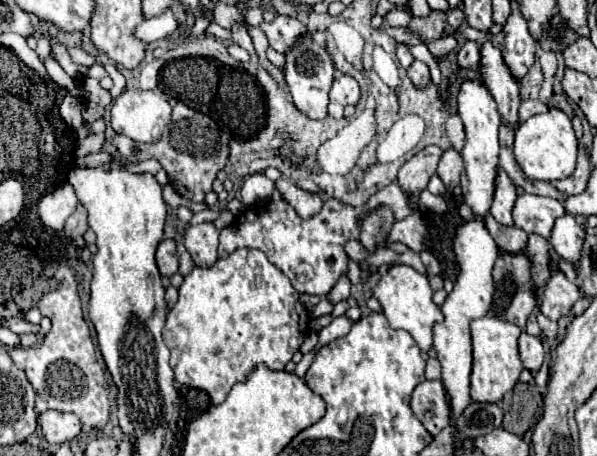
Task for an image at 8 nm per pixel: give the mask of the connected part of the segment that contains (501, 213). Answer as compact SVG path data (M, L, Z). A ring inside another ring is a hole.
M500 169L498 173L498 185L496 185L496 195L494 195L494 203L492 203L492 217L502 223L502 225L514 225L512 221L512 207L516 201L516 191L514 191L514 183L512 179L506 175L504 169Z

